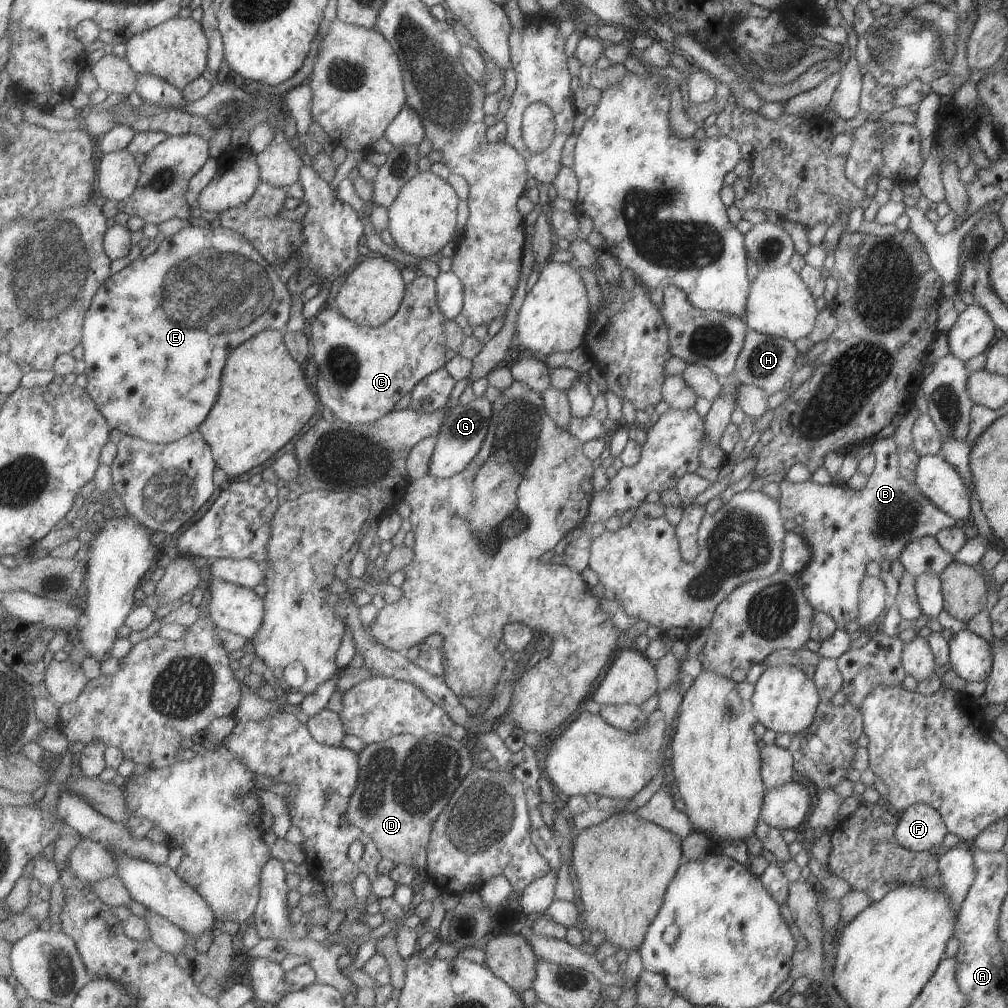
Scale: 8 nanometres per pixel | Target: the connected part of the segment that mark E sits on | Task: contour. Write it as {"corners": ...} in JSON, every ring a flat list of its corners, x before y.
{"corners":[[187,225,174,235,166,235,157,251,152,255,131,261,127,267,111,275,108,282,100,288,92,300,92,306,89,307,84,320,84,338,81,345,84,350,87,391,96,401,105,418,109,420,112,428,118,429,124,435,141,437,157,444,174,443,196,431,208,418,217,399,220,398,224,368,228,363,229,355,240,344,244,344,261,331,275,329,282,333,286,332,289,318,291,318,291,308,293,308,293,296,289,293,287,284,281,282,283,280,279,278,279,272,248,238,236,230,223,226,201,228]]}

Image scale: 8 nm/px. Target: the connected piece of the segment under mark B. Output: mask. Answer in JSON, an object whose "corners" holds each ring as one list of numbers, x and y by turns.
{"corners":[[893,437,875,440,873,455,874,467,867,477,865,486,854,491,843,482,818,485,811,480,791,482,782,479,779,482,779,508,782,515,796,516,802,527,802,535,810,548,810,559,805,568,798,572,797,578,806,601,814,611,827,614,833,619,837,629,844,629,848,622,855,622,859,616,858,588,869,560,880,562,885,557,889,561,897,559,905,544,924,536,933,537,942,528,957,525,957,521,938,508,935,508,913,483,908,483,898,471,898,456]]}

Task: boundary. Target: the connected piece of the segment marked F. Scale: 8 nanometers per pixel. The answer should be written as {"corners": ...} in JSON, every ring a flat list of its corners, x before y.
{"corners":[[925,803,910,804,897,816,895,840,910,851,934,851,948,832,939,813]]}

